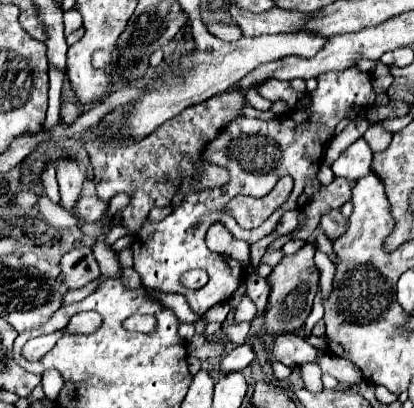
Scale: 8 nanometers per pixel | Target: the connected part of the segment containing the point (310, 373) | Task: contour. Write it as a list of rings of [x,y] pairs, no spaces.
[[[304,363],[300,365],[300,373],[304,379],[304,385],[308,385],[312,391],[320,391],[322,389],[322,381],[320,381],[320,367],[316,367],[316,363]]]

